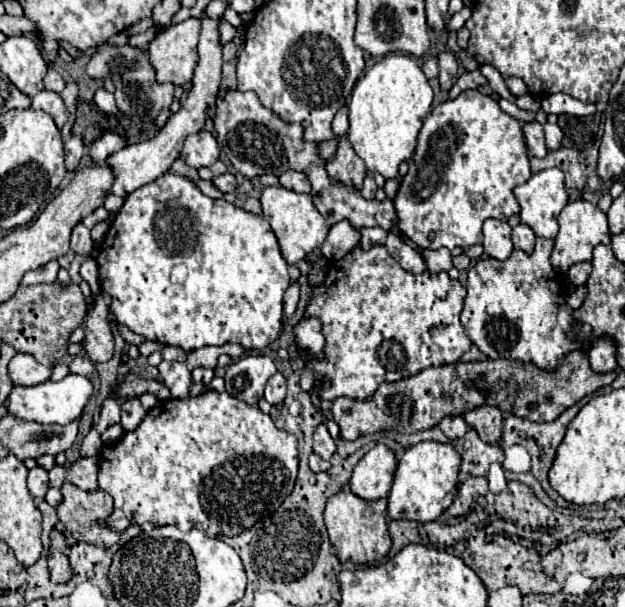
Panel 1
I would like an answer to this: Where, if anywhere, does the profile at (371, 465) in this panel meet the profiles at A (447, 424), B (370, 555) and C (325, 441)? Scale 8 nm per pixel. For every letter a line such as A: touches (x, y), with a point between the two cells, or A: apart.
A: apart
B: touches (361, 497)
C: apart

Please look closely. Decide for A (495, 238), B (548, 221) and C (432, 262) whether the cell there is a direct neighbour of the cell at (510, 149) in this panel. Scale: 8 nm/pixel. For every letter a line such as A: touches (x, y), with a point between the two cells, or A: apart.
A: touches (488, 219)
B: touches (515, 194)
C: touches (436, 249)

